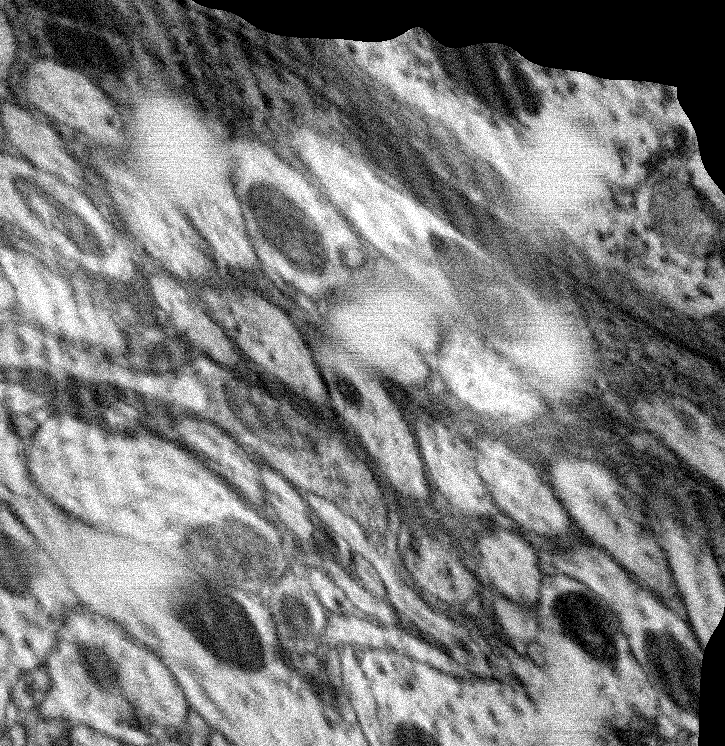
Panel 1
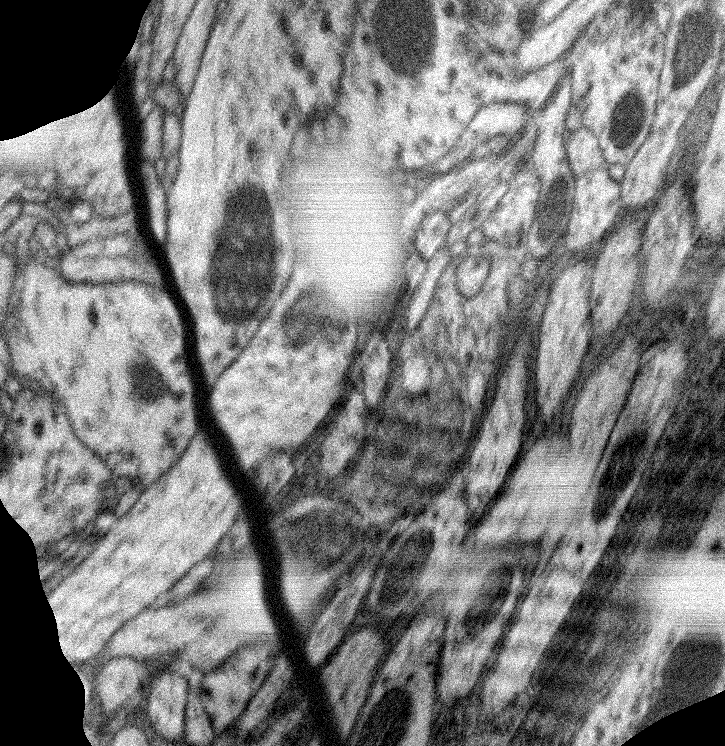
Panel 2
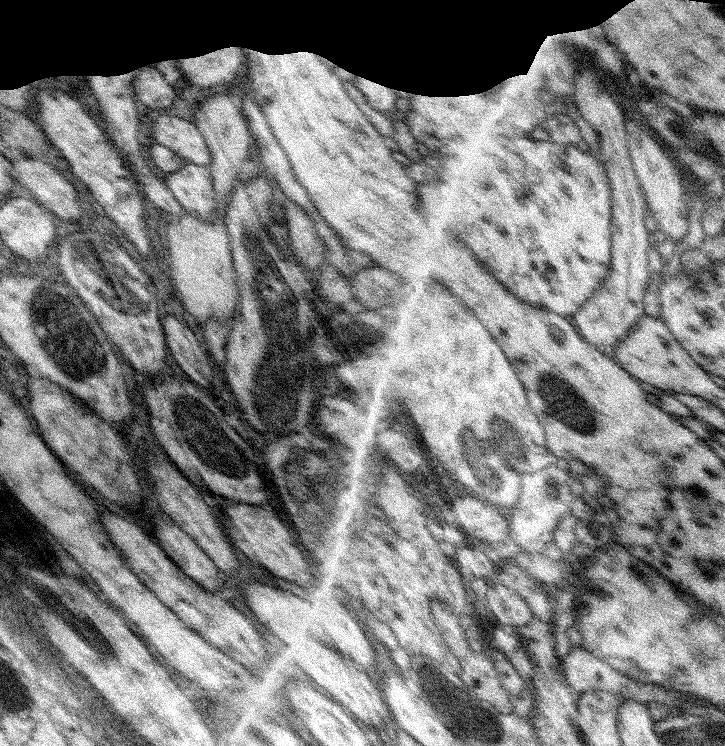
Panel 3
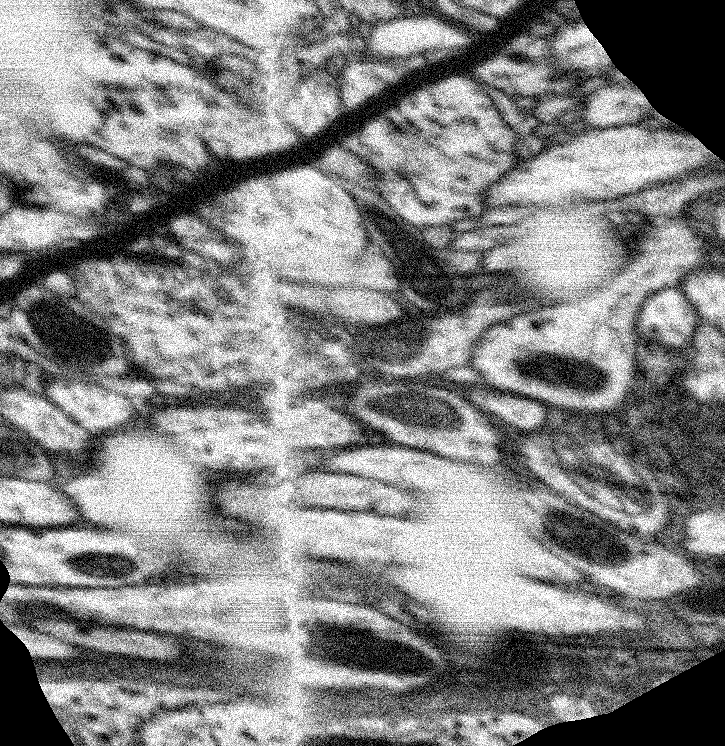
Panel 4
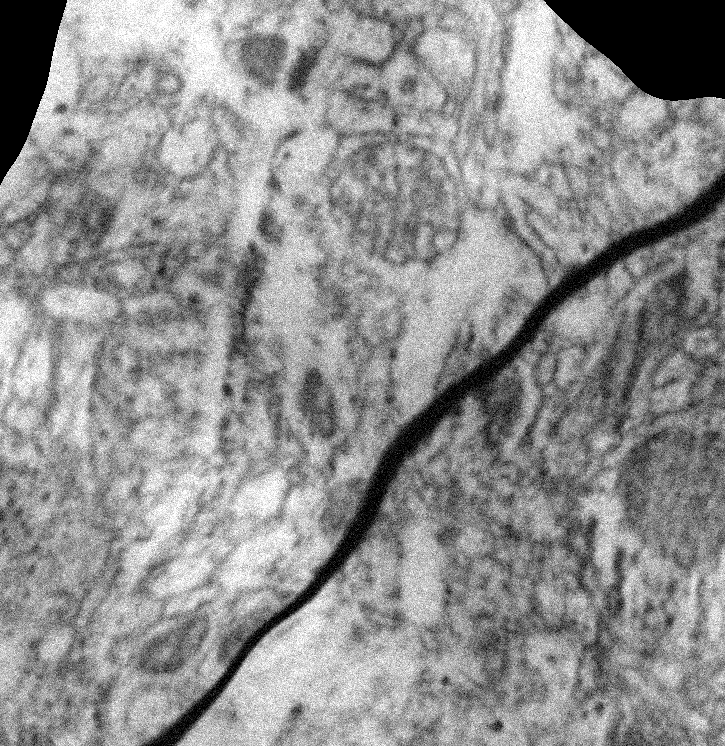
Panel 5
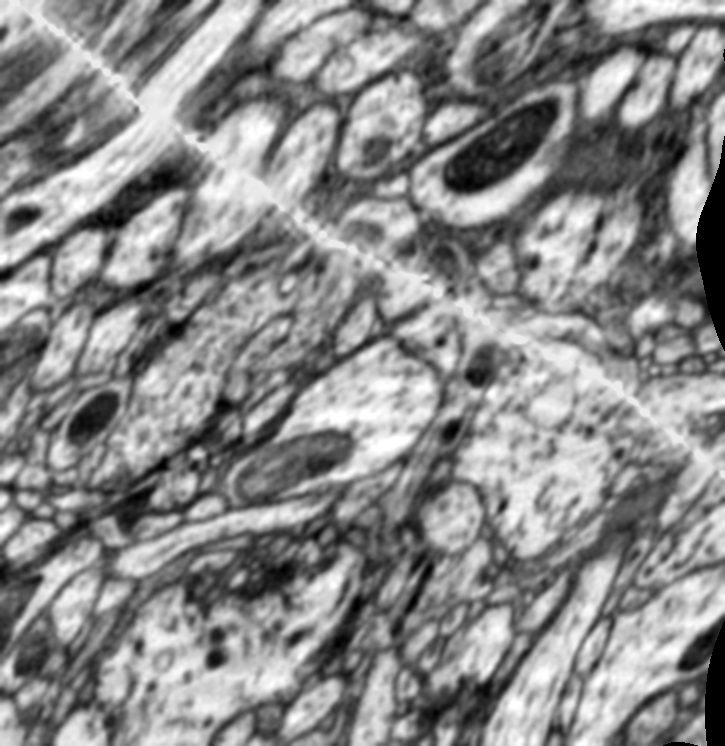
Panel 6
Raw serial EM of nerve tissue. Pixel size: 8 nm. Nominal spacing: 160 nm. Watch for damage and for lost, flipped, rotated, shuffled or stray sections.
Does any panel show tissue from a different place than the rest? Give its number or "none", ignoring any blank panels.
5

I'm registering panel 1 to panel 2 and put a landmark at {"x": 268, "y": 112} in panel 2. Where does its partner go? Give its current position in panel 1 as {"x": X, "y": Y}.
{"x": 290, "y": 698}

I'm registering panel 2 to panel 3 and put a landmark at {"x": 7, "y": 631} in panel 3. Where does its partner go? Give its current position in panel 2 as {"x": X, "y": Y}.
{"x": 640, "y": 672}

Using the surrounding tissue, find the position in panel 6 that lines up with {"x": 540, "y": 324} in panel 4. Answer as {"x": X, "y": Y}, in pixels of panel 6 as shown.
{"x": 503, "y": 203}

